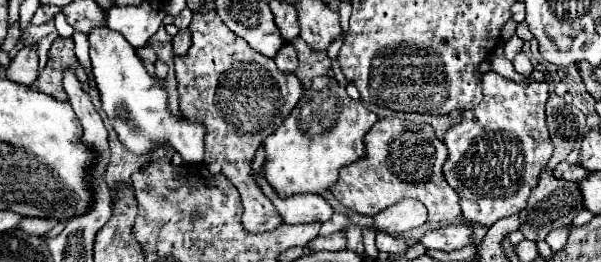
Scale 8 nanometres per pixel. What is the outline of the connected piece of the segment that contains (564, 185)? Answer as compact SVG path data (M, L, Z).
M542 171L540 179L538 179L538 185L530 191L528 205L520 213L520 221L522 221L520 231L530 241L542 241L552 229L568 227L572 223L572 219L584 209L582 201L584 201L582 191L580 191L576 181L558 179L558 177L552 175L552 171Z

